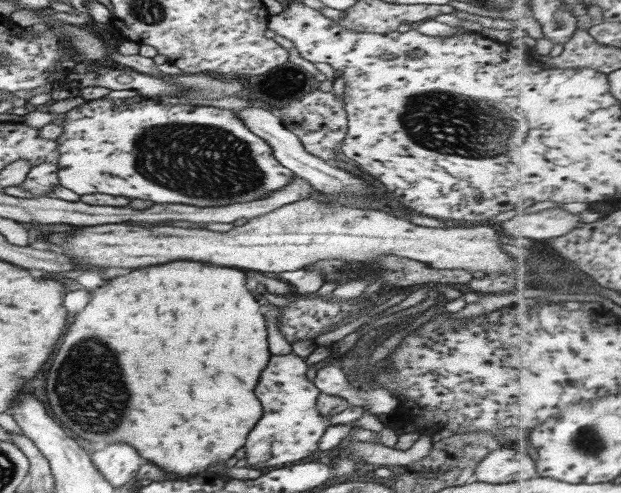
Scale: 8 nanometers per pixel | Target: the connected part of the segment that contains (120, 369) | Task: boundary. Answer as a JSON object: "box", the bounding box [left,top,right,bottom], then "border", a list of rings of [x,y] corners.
{"box":[46,261,268,477],"border":[[[170,261],[164,265],[152,265],[152,267],[142,267],[134,269],[126,275],[118,275],[110,279],[106,285],[90,291],[90,301],[86,307],[74,315],[68,331],[62,337],[62,343],[52,359],[52,365],[48,367],[46,373],[46,397],[50,411],[54,419],[72,435],[86,439],[94,443],[96,447],[103,447],[110,444],[122,442],[131,445],[144,462],[148,461],[164,471],[172,471],[176,475],[186,475],[190,477],[192,473],[204,471],[208,465],[214,461],[226,461],[228,457],[234,455],[238,447],[244,445],[246,434],[262,415],[261,403],[254,397],[252,389],[258,381],[260,371],[268,363],[268,349],[266,349],[266,325],[264,317],[260,315],[260,305],[252,297],[252,293],[246,289],[246,279],[242,271],[230,269],[230,267],[206,267],[202,263],[194,261]]]}

